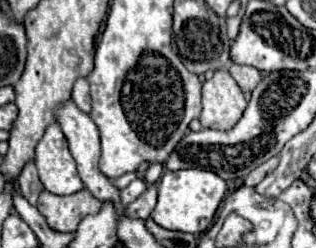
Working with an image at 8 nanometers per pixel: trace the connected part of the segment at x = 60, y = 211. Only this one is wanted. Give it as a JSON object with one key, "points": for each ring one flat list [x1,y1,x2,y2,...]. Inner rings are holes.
{"points":[[87,188,71,194,71,196,55,196,51,192,41,192,37,210,45,216,47,224,57,232,75,232,77,222,87,214,99,212,101,202,91,196]]}

